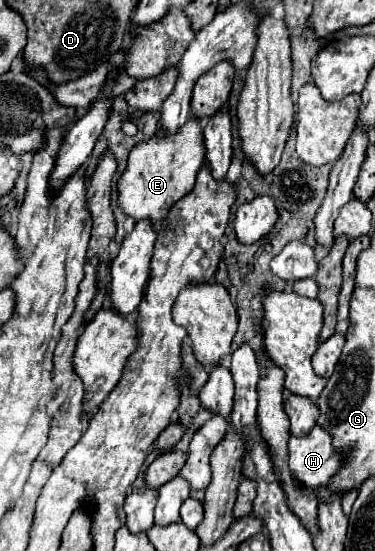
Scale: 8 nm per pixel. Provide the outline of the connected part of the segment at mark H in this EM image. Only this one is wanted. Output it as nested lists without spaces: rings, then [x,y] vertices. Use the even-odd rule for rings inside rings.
[[[313,427],[305,437],[289,437],[289,469],[303,489],[325,485],[343,465],[333,451],[331,435],[325,429]]]

